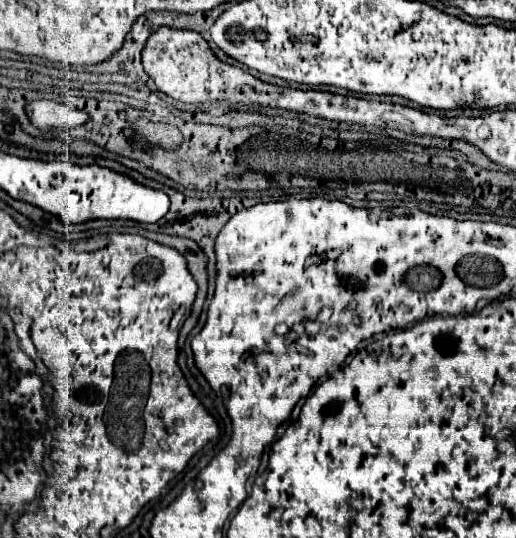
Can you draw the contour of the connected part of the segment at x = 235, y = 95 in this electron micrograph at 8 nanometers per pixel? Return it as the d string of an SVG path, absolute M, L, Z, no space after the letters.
M159 28L153 32L143 48L143 68L153 78L155 86L167 96L181 102L208 102L226 100L243 103L241 86L248 85L261 91L261 81L249 72L221 62L201 34L177 28Z

